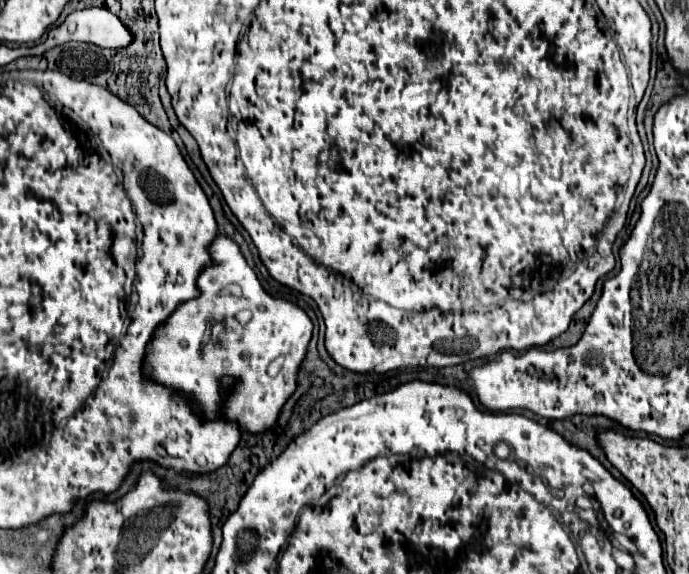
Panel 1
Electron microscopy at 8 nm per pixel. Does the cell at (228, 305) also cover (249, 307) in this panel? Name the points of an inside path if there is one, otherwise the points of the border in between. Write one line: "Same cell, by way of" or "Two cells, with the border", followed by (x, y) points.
Same cell, by way of (238, 307)

